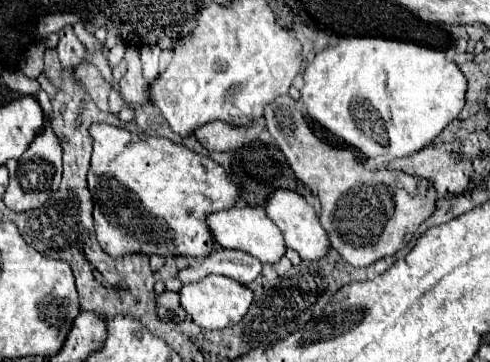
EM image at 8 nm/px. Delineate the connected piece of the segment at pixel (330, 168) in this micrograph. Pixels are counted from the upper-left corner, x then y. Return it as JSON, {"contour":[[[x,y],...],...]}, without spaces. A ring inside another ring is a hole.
{"contour":[[[279,95],[271,101],[271,105],[265,107],[265,121],[267,129],[277,141],[279,149],[285,153],[293,173],[301,183],[313,183],[317,189],[317,195],[321,199],[321,225],[327,229],[331,237],[333,249],[353,267],[369,267],[377,259],[383,259],[387,255],[395,255],[401,251],[417,231],[417,227],[435,211],[435,185],[425,177],[407,175],[403,171],[369,171],[361,163],[355,161],[351,151],[347,149],[335,149],[313,135],[307,121],[303,119],[303,113],[299,111],[299,105],[289,95]]]}

